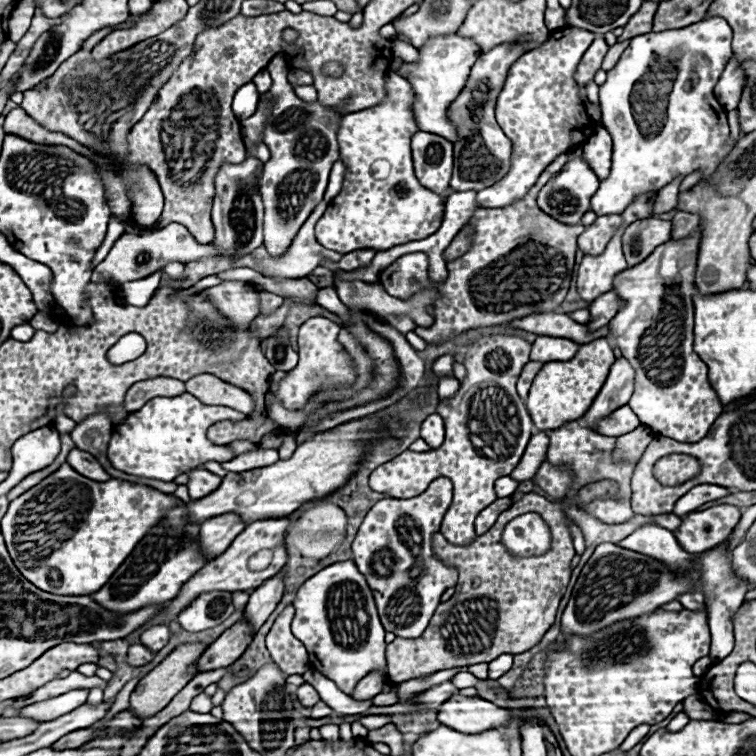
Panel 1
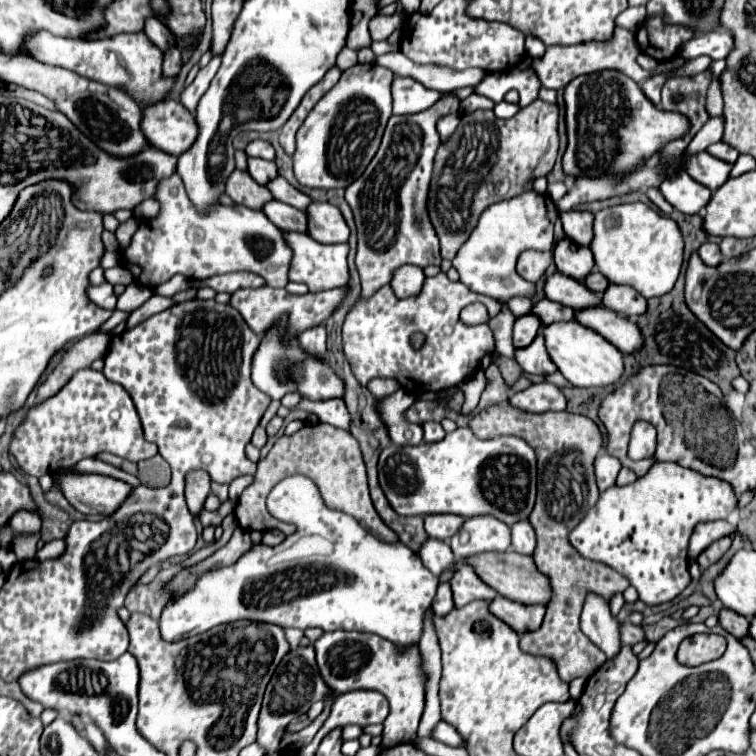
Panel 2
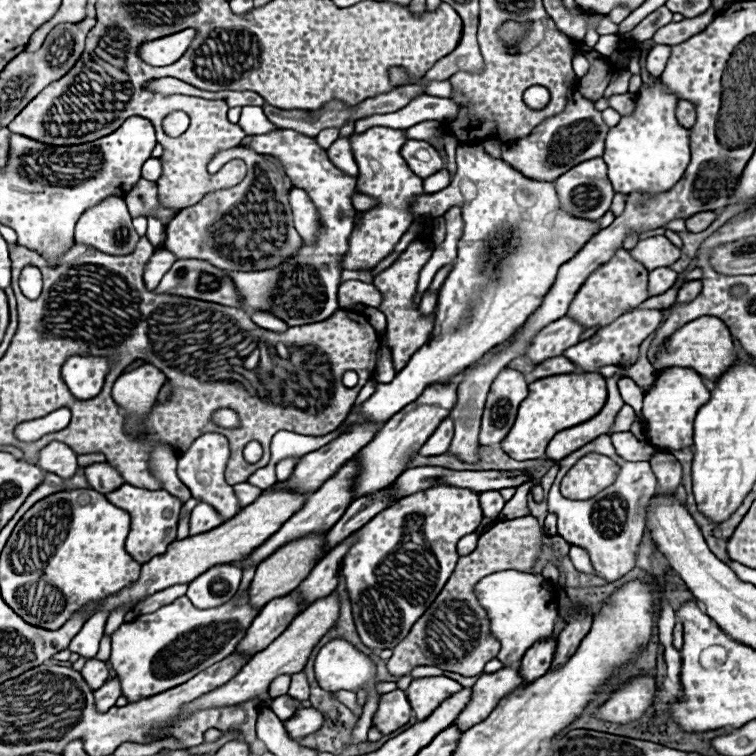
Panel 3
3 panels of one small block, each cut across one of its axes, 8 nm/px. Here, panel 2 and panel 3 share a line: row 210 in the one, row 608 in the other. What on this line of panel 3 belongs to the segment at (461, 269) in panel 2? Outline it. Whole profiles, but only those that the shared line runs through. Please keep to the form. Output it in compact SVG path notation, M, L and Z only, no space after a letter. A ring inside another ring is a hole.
M518 570L490 574L474 586L474 594L490 618L490 632L502 646L498 660L502 660L504 666L520 662L528 648L552 634L552 626L558 618L558 592L560 590L542 574L528 574Z

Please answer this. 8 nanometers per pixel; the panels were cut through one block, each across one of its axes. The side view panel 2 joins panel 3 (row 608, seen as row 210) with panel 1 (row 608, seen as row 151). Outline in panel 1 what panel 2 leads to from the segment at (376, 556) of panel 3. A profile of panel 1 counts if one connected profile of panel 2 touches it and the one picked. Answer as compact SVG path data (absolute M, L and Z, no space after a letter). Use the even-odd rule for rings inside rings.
M438 478L436 482L430 484L430 488L424 494L414 496L414 498L406 498L406 500L384 498L370 508L370 512L366 514L366 518L352 542L354 562L356 562L358 570L366 576L366 580L374 592L380 620L382 620L384 628L388 632L394 632L396 636L418 638L426 630L434 610L438 608L440 596L448 588L456 586L456 582L458 582L456 568L444 566L432 552L432 534L440 530L442 516L446 514L450 500L452 500L452 484L446 478Z

